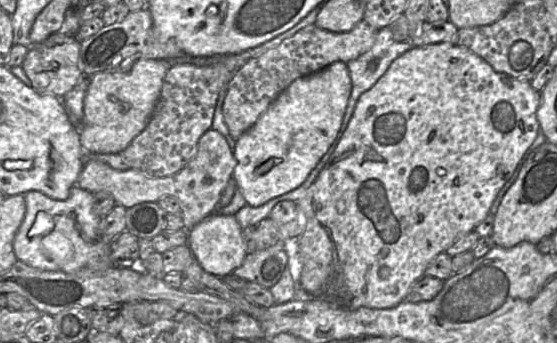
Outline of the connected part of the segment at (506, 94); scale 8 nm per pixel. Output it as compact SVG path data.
M437 43L412 47L396 58L372 88L359 97L334 152L305 196L296 202L302 218L302 234L292 245L299 252L302 269L327 271L326 282L318 297L349 310L360 307L388 309L404 302L413 284L424 277L429 263L459 237L474 231L489 214L498 192L510 179L539 133L537 110L540 103L541 94L532 88L530 81L496 72L480 56L457 44Z

